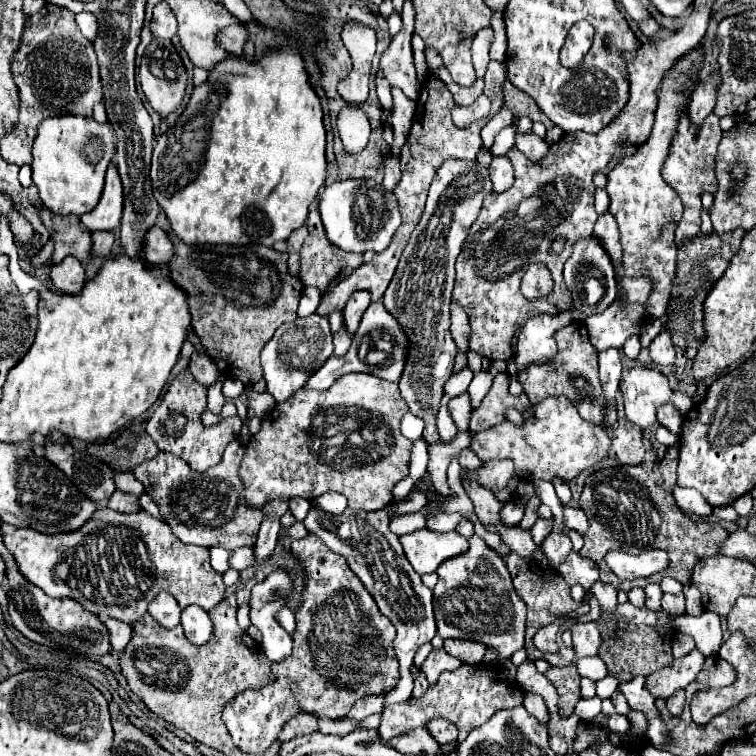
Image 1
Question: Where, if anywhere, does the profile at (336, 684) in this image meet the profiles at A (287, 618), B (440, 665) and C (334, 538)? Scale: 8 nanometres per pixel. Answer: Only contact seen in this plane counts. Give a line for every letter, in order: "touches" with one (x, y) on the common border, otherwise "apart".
A: touches (295, 623)
B: apart
C: touches (371, 597)

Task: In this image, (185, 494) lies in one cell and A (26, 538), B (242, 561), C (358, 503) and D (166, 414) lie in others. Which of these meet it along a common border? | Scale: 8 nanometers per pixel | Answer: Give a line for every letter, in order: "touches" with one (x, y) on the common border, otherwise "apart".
A: touches (179, 538)
B: touches (241, 546)
C: touches (243, 486)
D: touches (190, 466)

